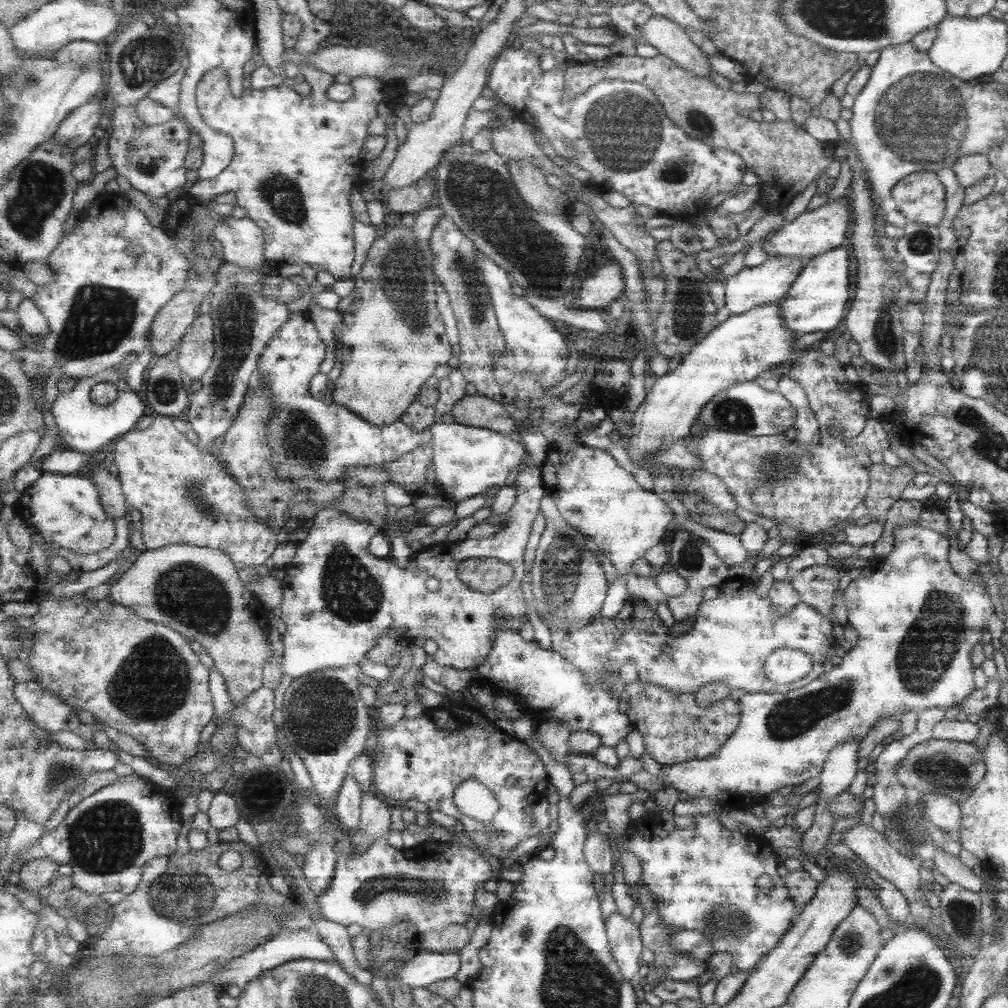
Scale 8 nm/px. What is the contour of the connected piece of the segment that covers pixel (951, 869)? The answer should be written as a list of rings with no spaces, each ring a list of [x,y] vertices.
[[[936,848],[934,854],[934,866],[942,876],[945,876],[951,884],[956,884],[969,892],[980,893],[986,884],[960,859],[948,852]]]

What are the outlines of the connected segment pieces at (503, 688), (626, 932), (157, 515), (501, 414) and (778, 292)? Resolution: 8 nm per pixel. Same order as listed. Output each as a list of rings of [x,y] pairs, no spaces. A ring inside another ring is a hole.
[[[501,630],[495,638],[494,648],[484,663],[471,669],[475,681],[488,686],[497,695],[506,695],[520,705],[522,715],[531,718],[536,725],[548,720],[556,720],[573,731],[590,730],[602,741],[606,748],[615,748],[620,741],[626,739],[634,729],[626,713],[620,712],[619,694],[610,694],[613,670],[607,668],[601,680],[590,686],[571,662],[560,653],[545,653],[534,641],[524,641],[519,631]]]
[[[615,910],[606,920],[608,944],[623,979],[630,982],[641,966],[643,944],[639,927]]]
[[[158,416],[154,418],[153,423],[147,429],[135,429],[134,431],[130,431],[117,442],[113,454],[115,456],[114,463],[119,468],[120,480],[123,482],[123,489],[125,490],[129,506],[132,509],[138,509],[142,514],[141,521],[142,528],[144,523],[144,530],[141,530],[141,532],[144,532],[146,546],[152,548],[152,550],[171,547],[172,545],[195,545],[198,547],[222,549],[235,560],[240,572],[245,568],[266,564],[281,546],[277,536],[278,532],[275,532],[275,529],[272,528],[267,521],[260,520],[259,516],[255,515],[255,509],[251,508],[251,499],[247,496],[246,488],[239,483],[239,480],[236,480],[236,477],[231,473],[228,466],[226,466],[218,456],[211,454],[210,451],[203,448],[200,444],[190,442],[186,433],[180,432],[180,430],[176,428],[174,419],[175,417]]]
[[[483,395],[466,397],[456,405],[453,415],[458,423],[487,428],[503,435],[514,435],[518,428],[518,423],[509,416],[502,404]]]
[[[788,258],[767,259],[760,266],[746,267],[736,276],[724,278],[725,307],[732,316],[738,316],[737,314],[748,312],[752,308],[760,308],[772,302],[781,302],[807,262],[807,260],[788,260]]]

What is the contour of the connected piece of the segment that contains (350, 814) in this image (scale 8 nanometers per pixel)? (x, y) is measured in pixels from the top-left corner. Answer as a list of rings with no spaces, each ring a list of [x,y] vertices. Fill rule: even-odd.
[[[349,775],[335,808],[335,818],[338,818],[344,829],[360,830],[364,796],[365,793],[360,782],[354,776]]]

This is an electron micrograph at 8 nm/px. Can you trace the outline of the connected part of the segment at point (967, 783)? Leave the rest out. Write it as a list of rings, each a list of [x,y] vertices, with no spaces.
[[[934,738],[912,748],[896,769],[896,780],[906,789],[916,789],[921,794],[946,794],[954,803],[962,803],[985,774],[985,758],[972,743],[952,740],[935,740]]]

